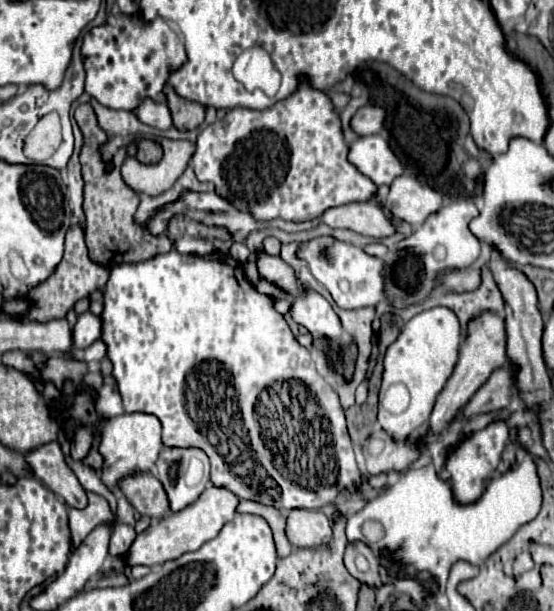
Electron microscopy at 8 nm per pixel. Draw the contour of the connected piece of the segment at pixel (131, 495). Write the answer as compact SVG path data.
M139 472L129 476L119 484L119 488L141 516L161 518L169 512L169 498L165 496L163 484L151 474Z

